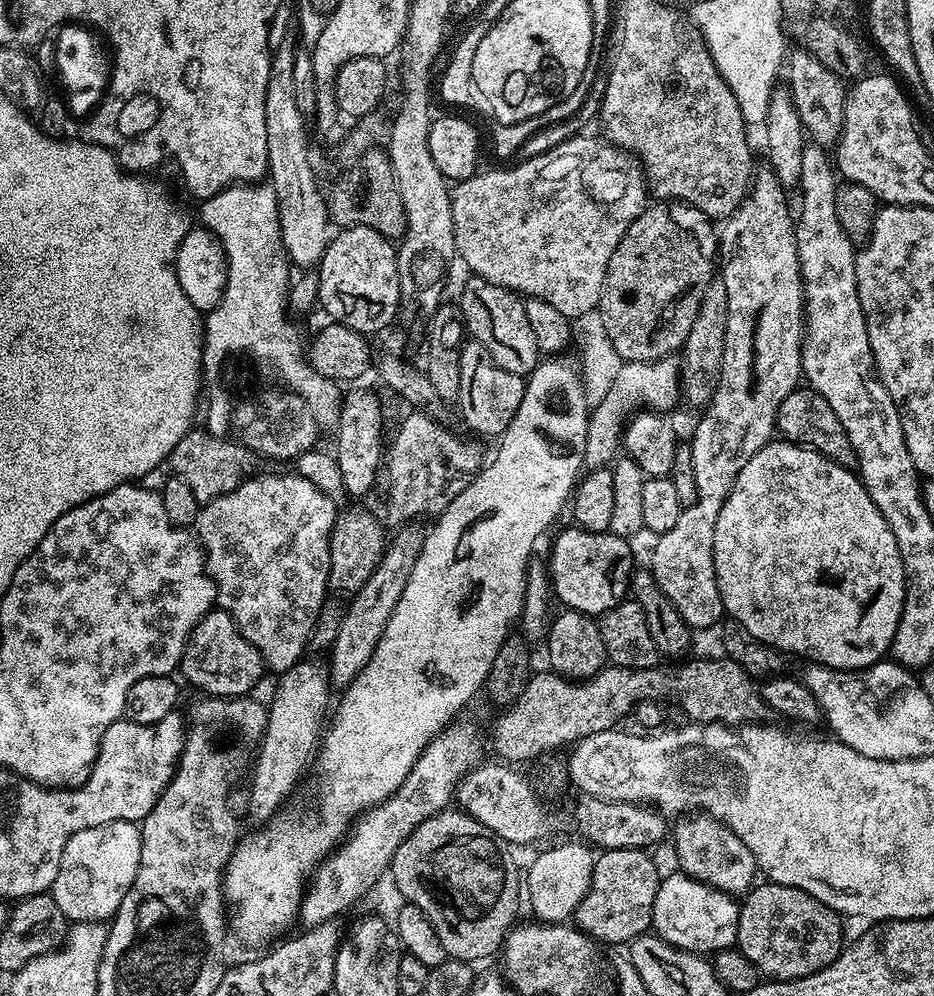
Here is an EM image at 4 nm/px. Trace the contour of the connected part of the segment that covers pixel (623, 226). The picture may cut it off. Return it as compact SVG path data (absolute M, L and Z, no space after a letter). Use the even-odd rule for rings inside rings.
M576 136L573 140L564 140L513 168L500 168L497 172L477 171L475 176L468 180L459 181L451 189L452 213L454 214L454 238L457 257L464 262L473 275L480 276L484 281L492 282L495 285L510 289L525 297L533 296L542 302L550 302L558 314L566 314L569 318L584 316L587 312L595 313L600 302L600 291L606 278L606 266L618 246L622 242L622 234L642 214L650 200L648 181L644 178L644 170L640 167L639 160L631 152L625 152L623 148L608 143L607 140L596 136Z

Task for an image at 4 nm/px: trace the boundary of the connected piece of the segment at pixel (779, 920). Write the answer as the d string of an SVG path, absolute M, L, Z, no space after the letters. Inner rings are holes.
M757 883L743 897L735 947L754 962L761 977L772 980L797 980L829 968L840 957L845 943L841 917L830 906L802 890L763 883Z

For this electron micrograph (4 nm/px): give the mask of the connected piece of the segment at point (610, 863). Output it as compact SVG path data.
M609 848L595 857L589 892L582 898L574 915L575 927L593 936L604 946L627 945L652 927L654 894L662 872L656 869L647 851L638 848Z

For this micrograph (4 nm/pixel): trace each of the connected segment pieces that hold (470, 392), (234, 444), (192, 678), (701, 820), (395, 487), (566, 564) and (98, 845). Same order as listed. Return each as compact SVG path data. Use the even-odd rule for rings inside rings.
M469 339L468 345L460 348L460 390L458 393L458 416L477 437L493 436L499 438L510 426L518 406L522 402L525 377L510 374L510 370L502 370L490 358L490 350L477 340ZM460 404L460 406L459 406Z
M193 428L178 442L168 459L171 473L181 478L192 490L199 505L208 504L214 497L235 490L244 479L259 468L259 457L239 441L210 435L202 428Z
M216 606L196 623L188 635L178 672L184 675L185 685L188 683L201 688L205 697L235 698L248 696L251 688L259 682L260 675L265 675L266 669L264 659L254 646L250 646L250 642L246 642L234 618Z
M688 814L676 822L676 860L680 863L677 864L679 871L737 898L743 897L753 887L757 879L755 876L758 876L756 859L754 854L750 854L750 846L746 846L746 842L742 842L734 830L713 816L703 814Z
M409 411L409 416L400 424L392 445L386 448L386 472L388 468L388 520L395 526L403 526L413 522L423 521L423 516L435 518L443 514L446 506L474 482L474 478L480 473L480 469L486 463L486 455L475 444L477 441L463 440L460 436L452 433L449 426L439 424L434 418L420 411Z
M569 526L569 528L564 528L561 530L557 536L554 536L552 540L552 551L547 553L546 556L546 565L547 572L550 577L550 588L554 593L555 599L556 596L558 599L564 603L563 607L565 609L571 610L573 612L582 612L586 616L590 616L593 618L599 618L604 615L604 613L608 612L612 609L613 606L619 604L621 600L625 599L629 595L630 592L630 581L632 578L632 573L634 571L634 565L632 565L632 548L627 539L623 536L615 536L613 532L587 532L585 528L577 528L575 526Z
M133 821L106 822L102 826L90 826L90 830L78 830L78 834L66 842L66 850L62 850L62 866L58 866L58 878L54 878L50 889L56 908L62 910L70 922L94 924L111 921L118 906L122 906L122 898L126 898L130 886L134 886L141 854L140 829Z

